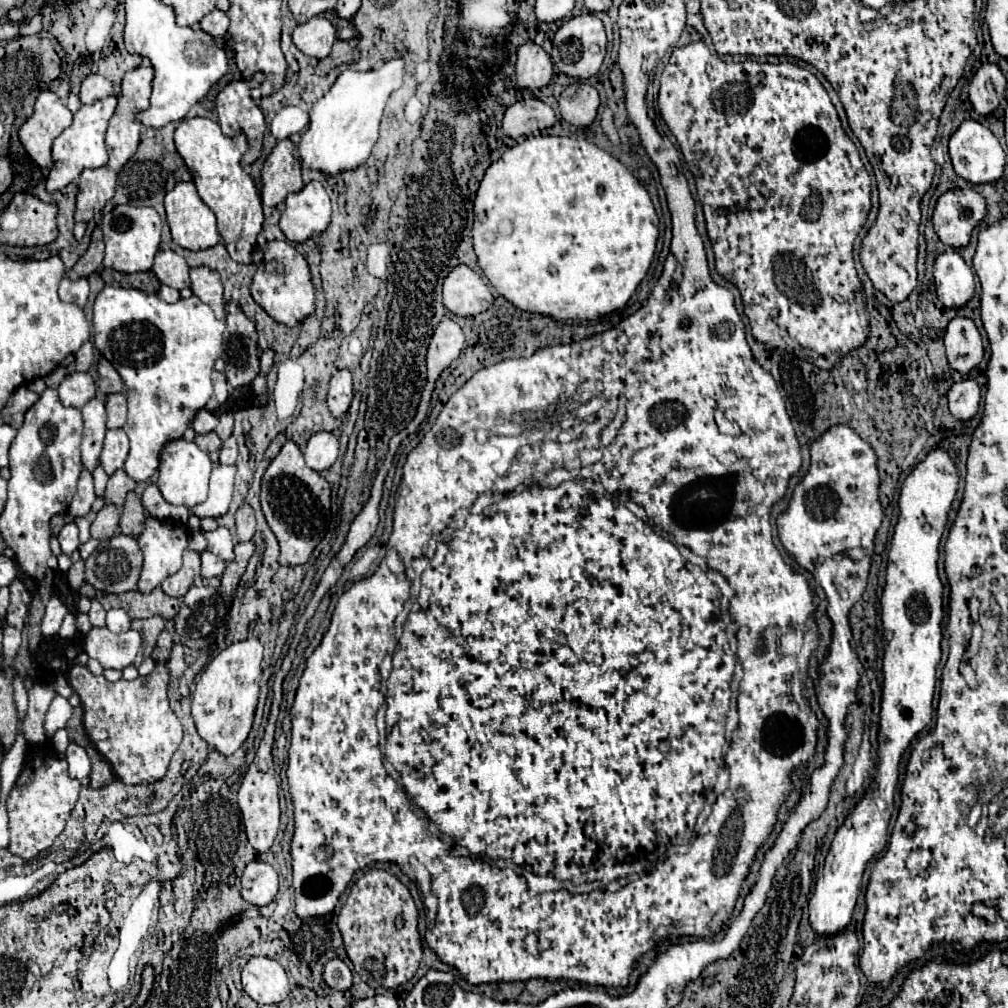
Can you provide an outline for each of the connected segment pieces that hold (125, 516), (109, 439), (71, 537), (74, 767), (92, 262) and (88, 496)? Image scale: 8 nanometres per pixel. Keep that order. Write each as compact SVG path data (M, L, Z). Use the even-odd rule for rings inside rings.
M129 492L121 512L121 532L139 538L145 528L145 520L147 520L147 512L141 504L141 498L135 492Z
M121 428L119 430L107 430L105 446L103 446L103 452L101 452L103 470L111 476L115 470L123 468L127 454L129 454L129 438L127 438L127 434Z
M65 524L57 538L59 538L63 554L67 554L67 556L71 556L79 548L79 544L81 544L79 542L79 530L77 530L75 524Z
M73 742L69 744L69 748L67 748L67 762L69 762L69 776L71 778L83 780L83 778L89 776L91 762L89 762L87 752L79 744L73 744Z
M91 242L89 250L79 258L79 262L67 272L67 276L71 280L79 280L79 278L89 278L93 272L97 272L101 268L103 262L103 242Z
M83 470L81 472L81 478L79 478L79 486L77 486L77 492L73 496L73 502L69 506L69 514L71 516L87 516L91 506L95 502L95 492L93 492L93 476Z

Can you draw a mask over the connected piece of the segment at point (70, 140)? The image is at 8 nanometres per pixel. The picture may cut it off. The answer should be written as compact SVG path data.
M107 96L89 106L81 106L73 116L73 124L63 130L53 142L53 168L47 178L47 192L57 192L79 178L85 168L101 168L109 160L105 150L105 130L115 114L117 96Z

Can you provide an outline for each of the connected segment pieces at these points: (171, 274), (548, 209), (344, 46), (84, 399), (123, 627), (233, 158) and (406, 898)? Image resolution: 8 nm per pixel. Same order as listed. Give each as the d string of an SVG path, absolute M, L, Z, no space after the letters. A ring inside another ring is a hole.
M159 250L155 256L155 264L153 264L153 272L159 278L161 284L167 284L171 288L189 288L191 280L189 280L189 266L185 262L183 256L175 254L173 250Z
M537 136L493 162L475 196L473 246L479 268L513 306L555 320L597 320L619 310L645 278L655 254L659 218L637 178L611 154L586 139Z
M337 40L333 46L333 52L329 54L329 58L319 62L319 70L323 74L327 74L329 70L341 66L341 64L353 64L359 60L359 50L355 46L355 42L345 42L345 40Z
M71 372L59 386L59 400L63 406L83 408L95 396L95 384L89 372Z
M113 608L107 612L107 628L111 632L127 632L131 630L131 618L125 610L121 608Z
M185 118L177 124L175 148L193 176L199 198L215 212L217 228L221 238L227 242L225 248L229 256L235 262L251 264L257 244L255 238L261 232L263 224L263 208L253 178L241 166L241 156L247 150L245 136L241 132L235 134L233 138L223 136L219 124L209 118Z
M371 868L367 874L363 874L351 886L347 902L343 904L339 912L339 930L341 930L347 956L353 962L355 972L371 988L397 988L405 984L407 980L411 980L413 974L417 972L421 956L423 956L423 944L417 930L417 906L413 902L409 888L397 876L379 868Z

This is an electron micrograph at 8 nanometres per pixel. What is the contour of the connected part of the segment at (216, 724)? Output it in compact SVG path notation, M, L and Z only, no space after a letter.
M247 638L233 642L223 652L219 652L201 672L201 678L193 692L191 714L199 736L217 752L231 756L247 740L259 702L261 690L261 660L263 644L257 638Z

